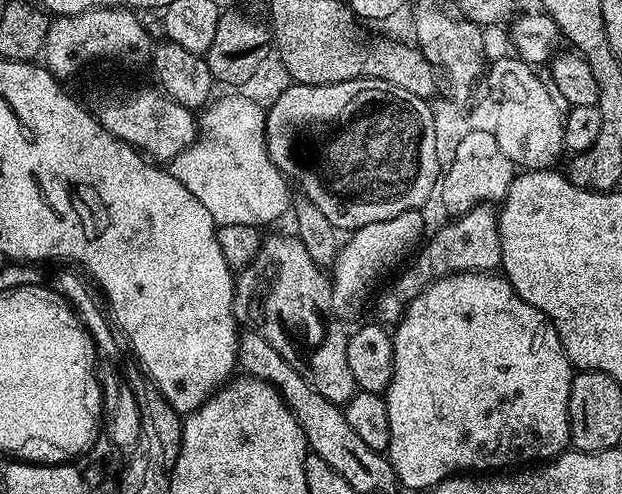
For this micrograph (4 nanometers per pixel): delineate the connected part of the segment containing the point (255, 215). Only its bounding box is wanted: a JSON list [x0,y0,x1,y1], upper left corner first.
[169,97,292,227]

